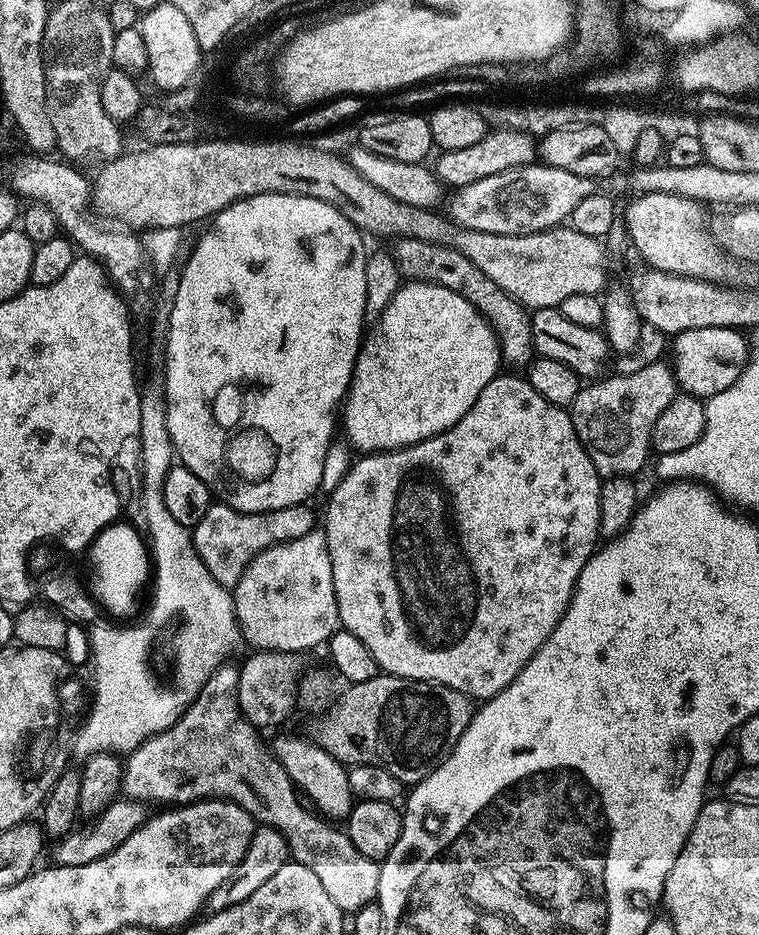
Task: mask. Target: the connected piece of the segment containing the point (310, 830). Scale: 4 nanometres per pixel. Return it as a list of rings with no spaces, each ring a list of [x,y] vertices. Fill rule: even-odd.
[[[232,662],[221,664],[220,669],[208,679],[206,686],[202,686],[198,698],[194,698],[182,718],[174,722],[174,726],[162,730],[157,736],[148,737],[146,742],[127,753],[123,795],[127,799],[141,802],[157,800],[162,804],[160,806],[195,804],[197,800],[231,800],[233,804],[242,806],[242,810],[249,812],[253,820],[281,832],[288,842],[291,859],[302,866],[310,866],[310,870],[314,870],[316,877],[321,880],[326,894],[330,894],[334,906],[338,906],[345,914],[354,914],[362,906],[377,899],[380,864],[359,852],[354,842],[350,842],[347,831],[340,829],[339,832],[335,823],[329,822],[315,811],[304,812],[296,785],[288,777],[284,767],[276,761],[271,747],[260,741],[261,733],[258,729],[244,717],[240,702],[240,674],[241,669],[237,665],[235,668]]]

